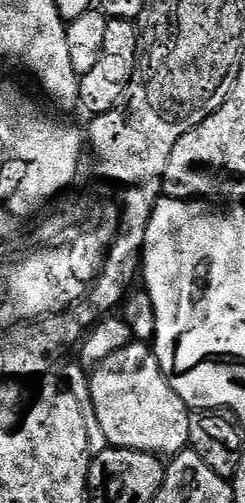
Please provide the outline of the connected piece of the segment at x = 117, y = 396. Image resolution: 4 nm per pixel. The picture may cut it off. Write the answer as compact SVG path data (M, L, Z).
M131 344L116 351L94 367L90 375L89 405L97 429L98 426L102 429L111 447L173 456L190 446L191 411L184 400L176 396L166 373L160 368L160 360L149 345Z

